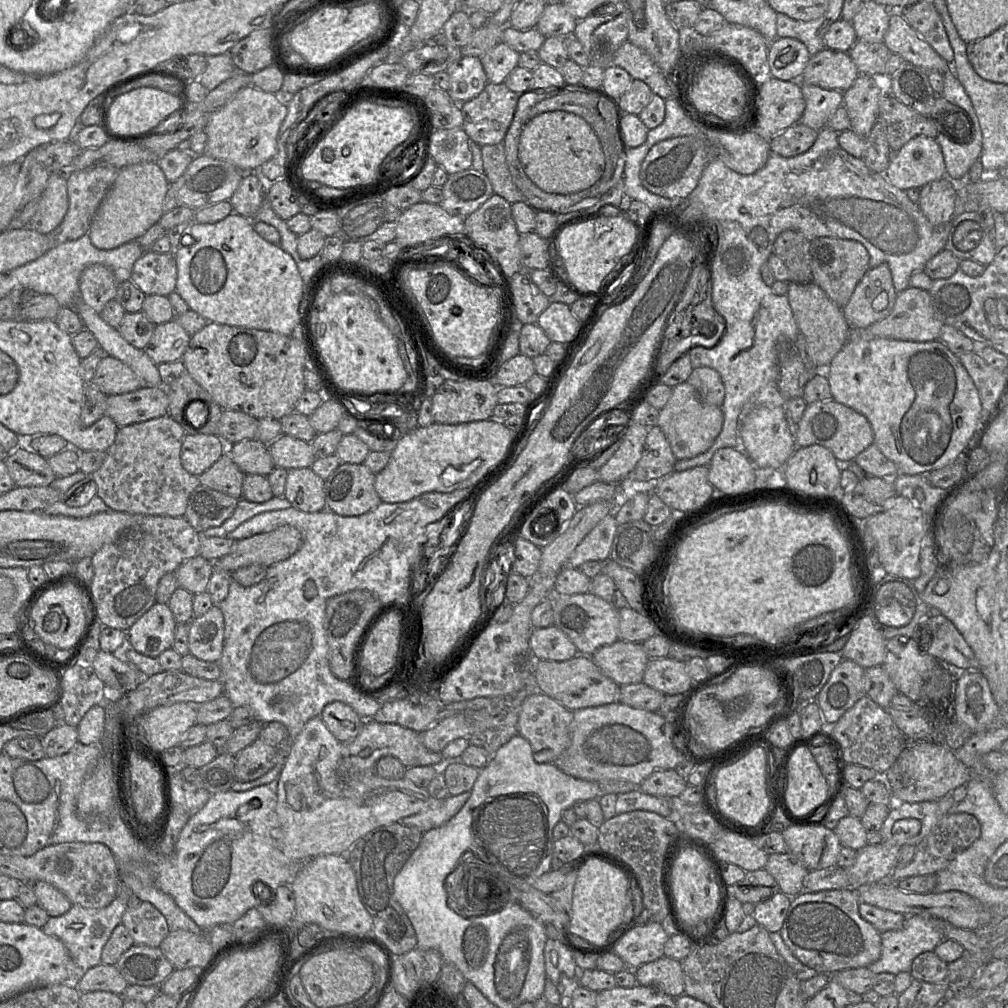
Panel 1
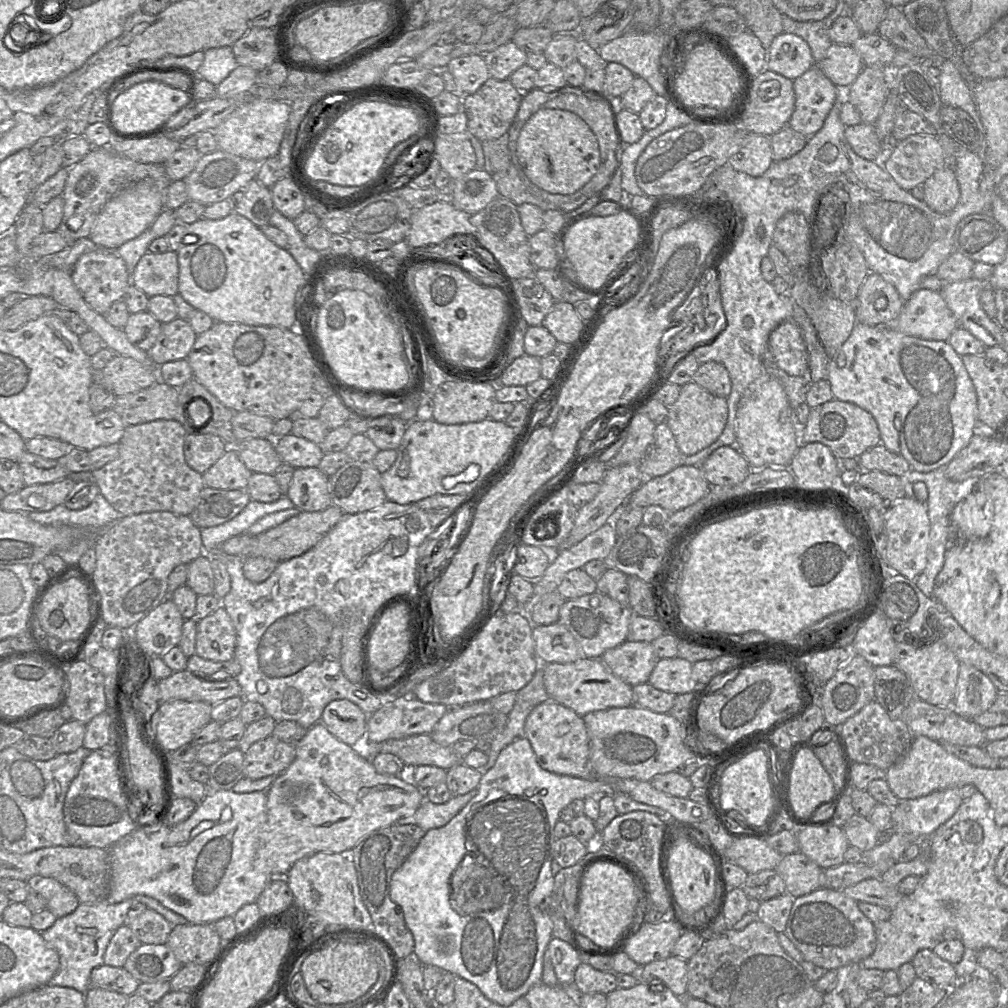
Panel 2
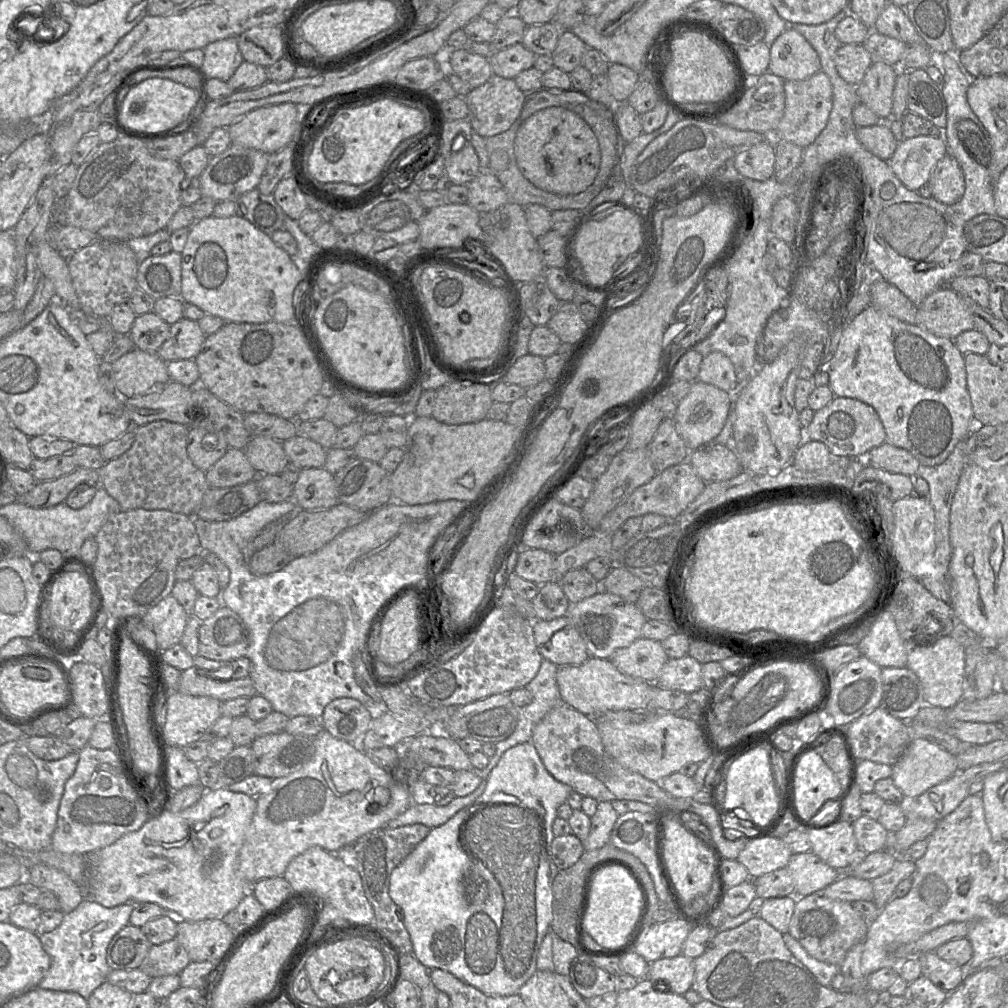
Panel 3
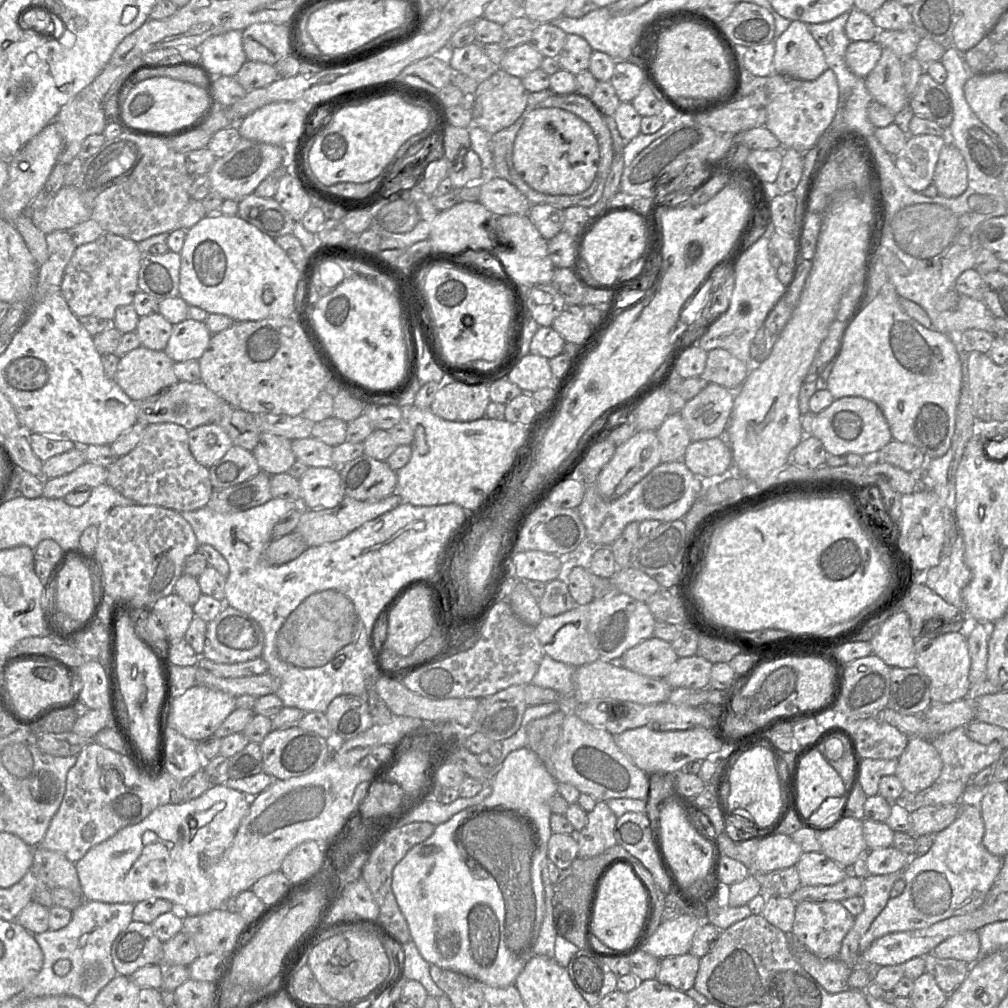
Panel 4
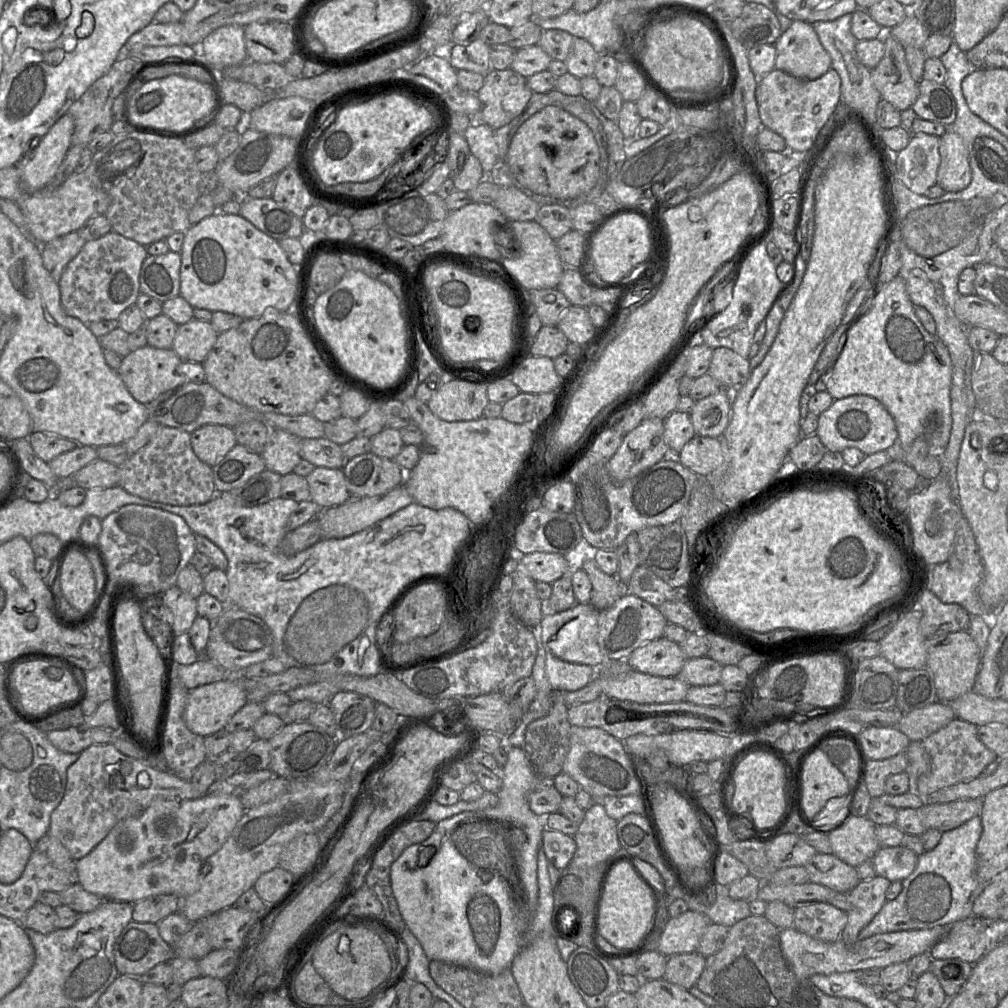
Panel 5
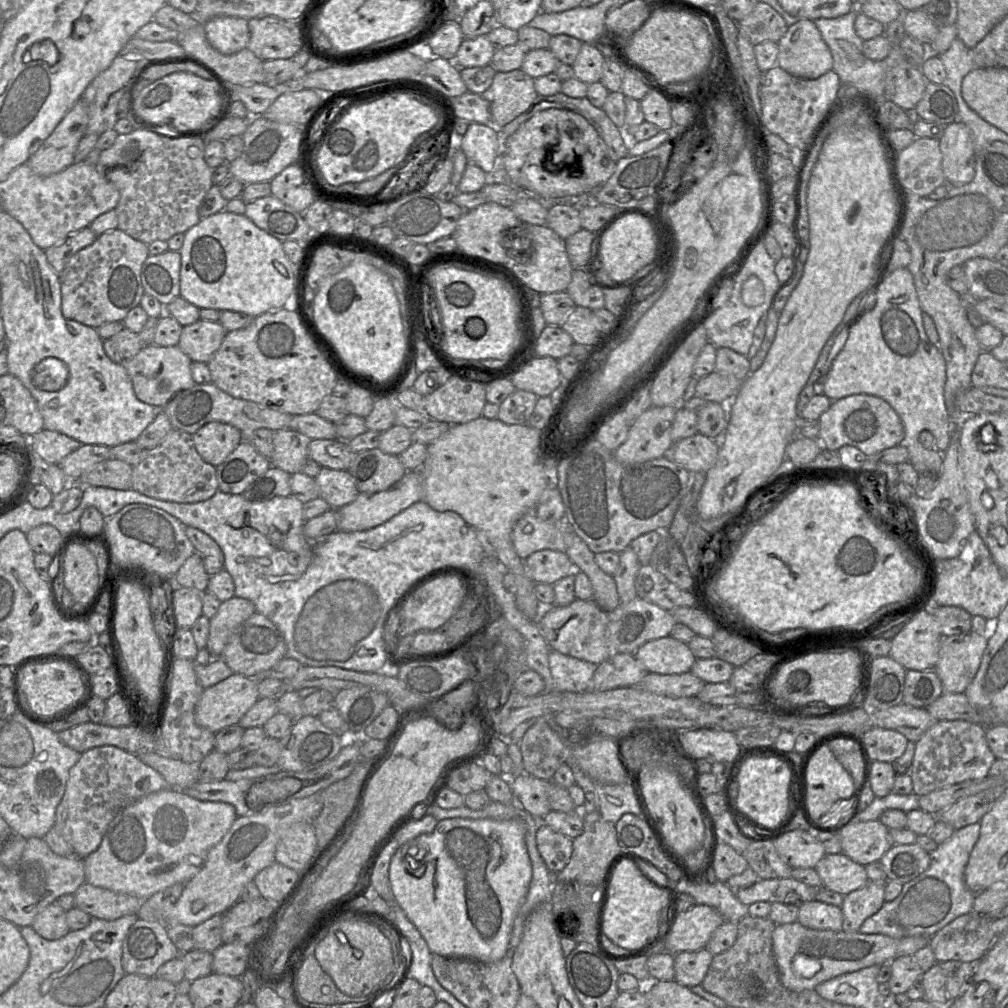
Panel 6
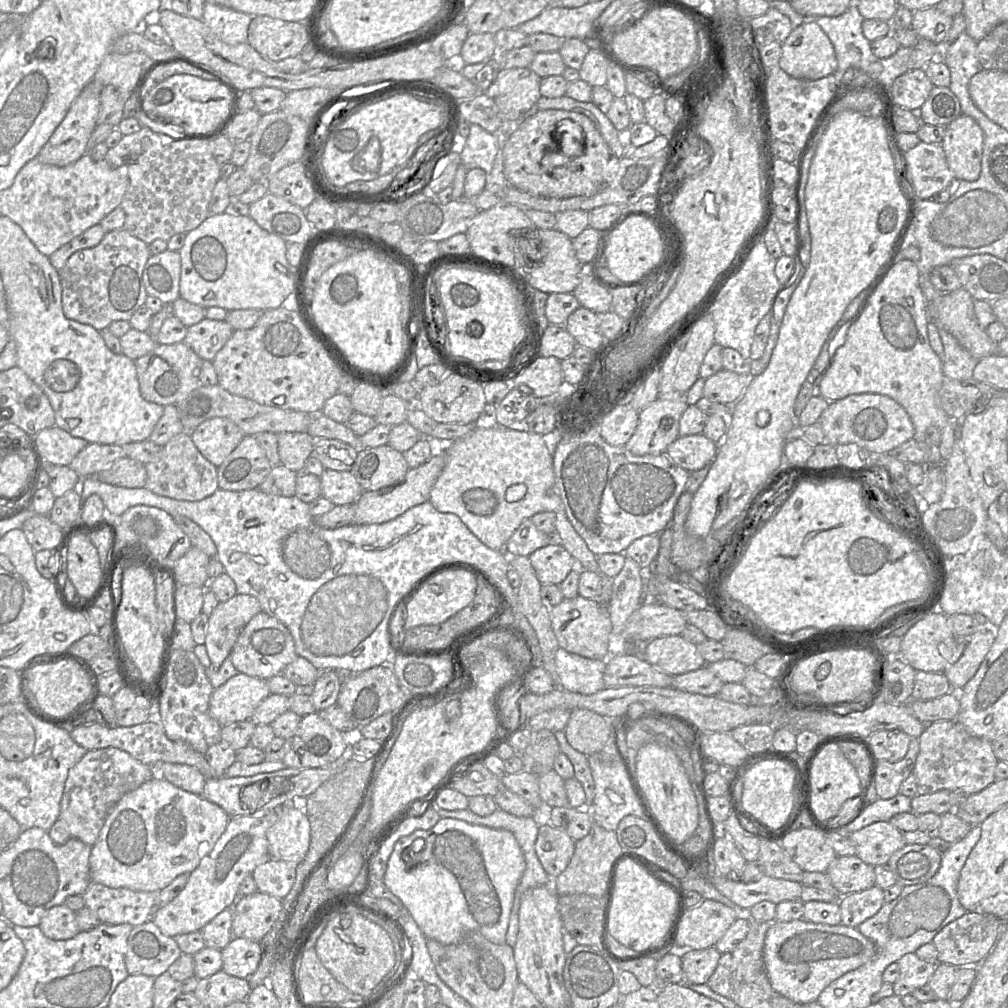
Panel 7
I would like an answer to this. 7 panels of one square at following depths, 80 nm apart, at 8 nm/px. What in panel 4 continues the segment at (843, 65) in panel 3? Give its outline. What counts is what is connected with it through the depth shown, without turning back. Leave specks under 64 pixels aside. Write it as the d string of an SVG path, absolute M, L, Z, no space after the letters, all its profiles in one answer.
M851 41L845 54L845 62L855 75L866 78L882 55L883 48L875 41Z

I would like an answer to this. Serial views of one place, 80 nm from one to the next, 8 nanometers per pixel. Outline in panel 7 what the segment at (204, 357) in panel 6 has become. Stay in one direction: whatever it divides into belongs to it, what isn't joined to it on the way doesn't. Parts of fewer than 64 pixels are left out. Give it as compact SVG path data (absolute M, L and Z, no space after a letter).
M204 318L189 326L185 342L203 360L213 360L230 339L234 328L225 320Z

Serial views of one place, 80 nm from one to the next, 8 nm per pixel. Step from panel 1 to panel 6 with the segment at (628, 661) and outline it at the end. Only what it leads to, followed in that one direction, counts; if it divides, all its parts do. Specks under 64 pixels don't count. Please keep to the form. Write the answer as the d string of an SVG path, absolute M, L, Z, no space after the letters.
M672 636L644 643L634 655L638 663L648 673L661 675L678 675L690 672L696 661L688 644Z

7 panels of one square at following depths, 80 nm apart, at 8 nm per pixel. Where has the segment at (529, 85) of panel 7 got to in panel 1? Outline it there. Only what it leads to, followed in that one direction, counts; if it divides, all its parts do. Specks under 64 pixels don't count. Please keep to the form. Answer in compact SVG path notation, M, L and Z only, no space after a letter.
M488 83L479 95L460 103L463 129L470 140L480 146L502 142L513 120L519 95L505 83Z

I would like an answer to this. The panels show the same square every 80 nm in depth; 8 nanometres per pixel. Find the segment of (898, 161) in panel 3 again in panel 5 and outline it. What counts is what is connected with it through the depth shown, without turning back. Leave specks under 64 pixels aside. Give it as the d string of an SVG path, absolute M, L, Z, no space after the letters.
M925 133L912 134L908 145L898 153L892 153L895 172L904 185L912 192L923 195L926 190L937 184L937 171L940 164L940 137Z

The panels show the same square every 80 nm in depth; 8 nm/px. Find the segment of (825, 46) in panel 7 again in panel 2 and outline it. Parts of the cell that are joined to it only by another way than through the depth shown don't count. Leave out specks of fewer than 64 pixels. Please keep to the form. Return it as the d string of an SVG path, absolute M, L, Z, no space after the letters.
M781 33L768 51L767 69L792 81L815 64L809 45L795 34Z

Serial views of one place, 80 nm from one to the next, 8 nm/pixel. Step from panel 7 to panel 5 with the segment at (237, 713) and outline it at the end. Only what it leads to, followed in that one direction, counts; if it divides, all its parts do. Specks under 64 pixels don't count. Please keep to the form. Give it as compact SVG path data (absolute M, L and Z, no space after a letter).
M226 677L218 682L212 682L189 690L184 721L187 728L202 737L222 730L233 715L247 703L247 690L237 677Z

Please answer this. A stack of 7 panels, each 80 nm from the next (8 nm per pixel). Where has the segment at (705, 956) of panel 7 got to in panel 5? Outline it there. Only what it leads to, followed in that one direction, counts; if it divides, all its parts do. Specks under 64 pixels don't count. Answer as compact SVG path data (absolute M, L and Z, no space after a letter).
M697 951L667 957L663 979L686 990L696 986L706 962Z

